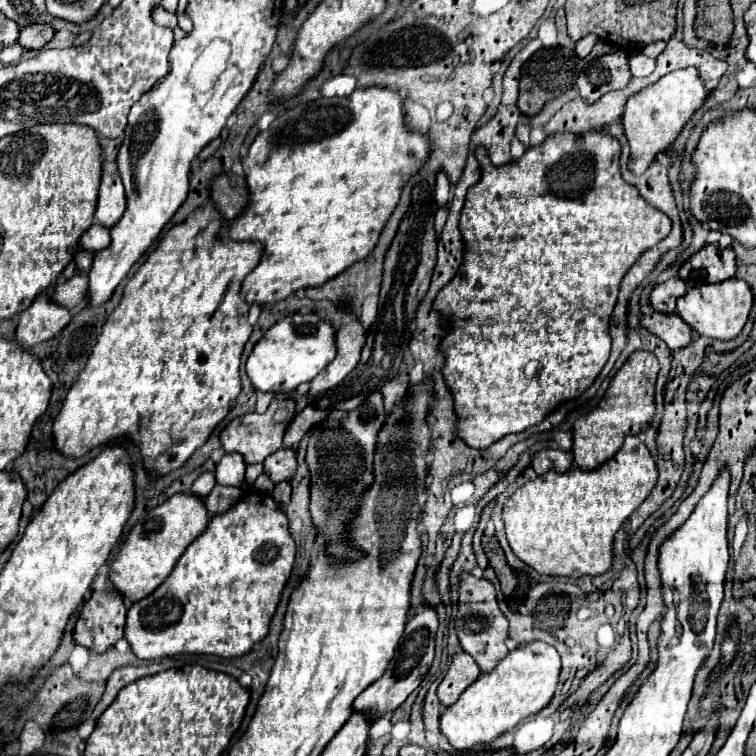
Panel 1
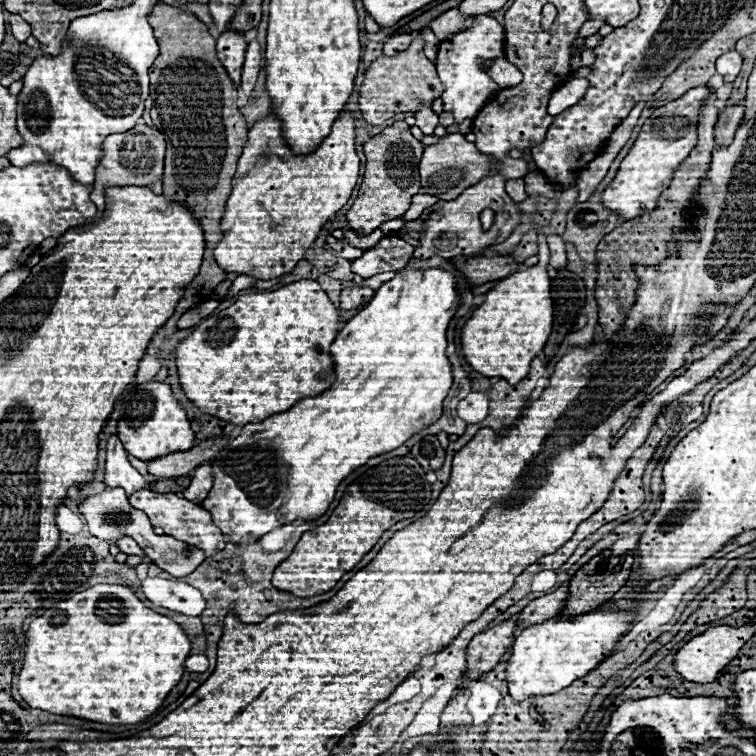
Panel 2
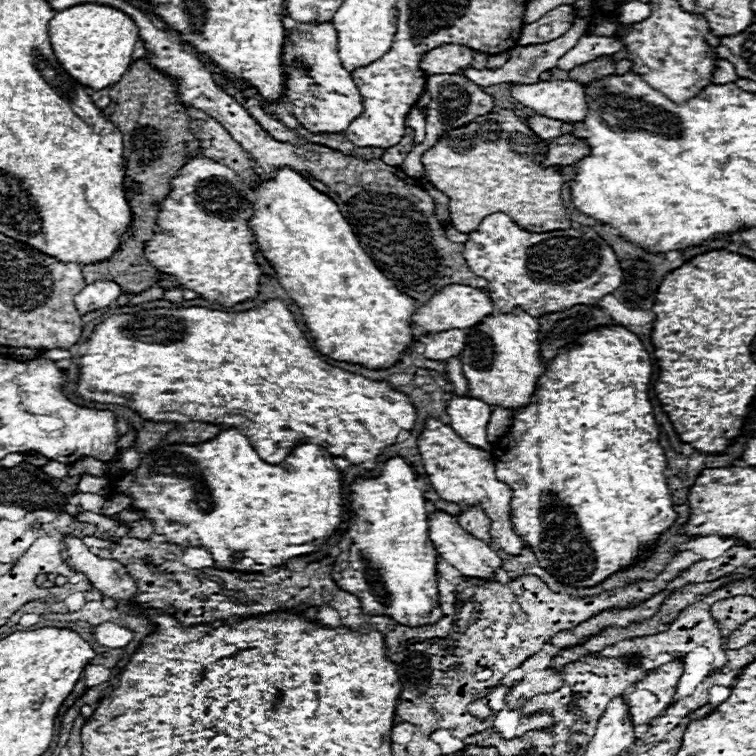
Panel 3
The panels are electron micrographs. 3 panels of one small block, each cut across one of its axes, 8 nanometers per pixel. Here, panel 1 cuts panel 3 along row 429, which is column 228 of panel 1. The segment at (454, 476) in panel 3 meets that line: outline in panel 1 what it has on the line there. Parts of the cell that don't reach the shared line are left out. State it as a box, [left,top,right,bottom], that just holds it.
[220,398,296,464]

